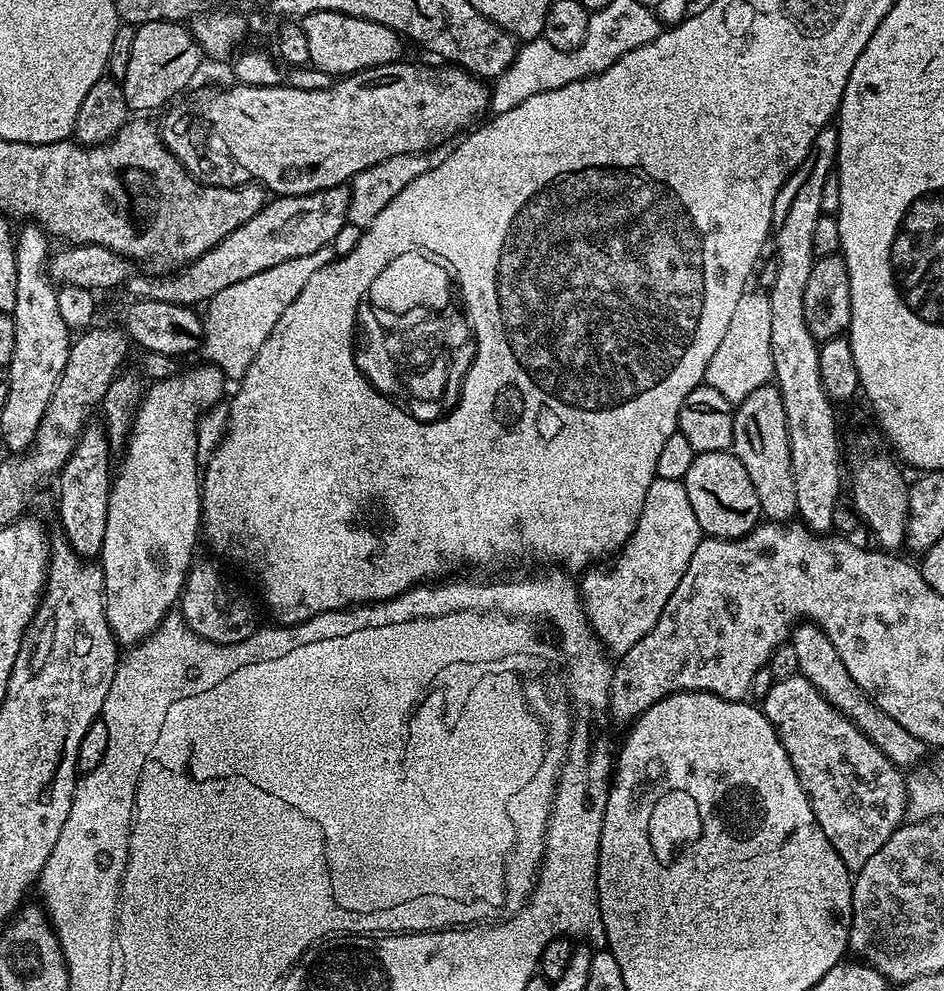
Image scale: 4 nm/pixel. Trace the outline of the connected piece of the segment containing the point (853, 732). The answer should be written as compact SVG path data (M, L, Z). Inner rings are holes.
M797 674L785 680L775 681L763 698L762 711L770 722L770 726L774 726L774 730L782 742L782 750L786 750L786 754L794 766L794 774L798 774L798 782L806 790L808 801L814 810L814 818L818 818L818 826L822 826L822 834L826 834L826 838L830 838L830 846L834 846L834 850L838 850L838 858L842 858L842 862L848 867L848 871L856 874L874 854L877 854L878 850L882 849L883 844L894 834L896 828L905 823L908 806L905 773L892 764L890 758L886 758L886 754L882 754L882 750L878 750L878 746L874 746L874 742L870 742L870 738L866 738L866 734L862 734L858 730L858 726L851 724L838 709L830 706L830 702L826 702L826 698L822 698L822 694L818 694L818 690L814 690L814 686L810 686L810 682L805 676Z

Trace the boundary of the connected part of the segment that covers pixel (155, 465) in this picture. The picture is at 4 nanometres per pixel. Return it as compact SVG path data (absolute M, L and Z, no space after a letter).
M200 362L200 365L197 366L197 368L188 368L186 367L183 370L180 370L178 373L176 373L175 376L172 377L166 377L164 380L157 380L155 382L149 383L147 385L146 391L143 396L140 397L140 407L136 409L136 417L132 420L132 431L128 434L128 442L126 447L123 449L122 455L124 455L124 461L120 464L120 469L118 469L114 472L114 475L112 477L112 488L108 492L108 513L106 514L106 538L102 542L102 550L100 551L99 557L98 557L98 563L100 565L100 569L102 570L102 574L104 575L104 609L106 610L106 622L110 626L110 630L113 634L115 634L117 641L121 645L124 646L131 646L134 644L139 644L141 640L144 640L145 637L149 636L151 632L159 628L160 623L163 622L164 617L168 615L168 613L173 609L173 606L179 601L181 592L184 591L184 579L188 577L188 570L192 567L194 563L194 557L192 557L192 551L196 548L196 536L197 540L198 537L201 535L202 532L202 517L200 515L200 490L202 487L202 476L201 473L198 471L198 464L196 468L196 460L198 460L198 453L196 449L196 428L197 424L200 421L200 418L202 415L204 415L205 412L207 412L209 409L212 409L214 407L217 407L221 403L220 395L224 392L224 384L226 385L226 377L217 366L217 364L213 364L211 362Z

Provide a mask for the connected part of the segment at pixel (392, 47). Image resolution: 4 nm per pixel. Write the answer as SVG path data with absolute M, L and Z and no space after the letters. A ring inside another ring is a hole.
M316 11L301 19L313 67L323 67L333 76L351 75L366 68L395 63L401 56L399 35L381 23L370 22L338 11Z

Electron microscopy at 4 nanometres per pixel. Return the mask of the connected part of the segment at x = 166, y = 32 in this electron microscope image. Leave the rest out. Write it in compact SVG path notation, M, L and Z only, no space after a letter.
M146 22L139 25L122 81L129 109L136 114L152 114L148 112L171 105L185 91L183 88L195 78L200 60L202 61L202 53L198 42L184 24Z

